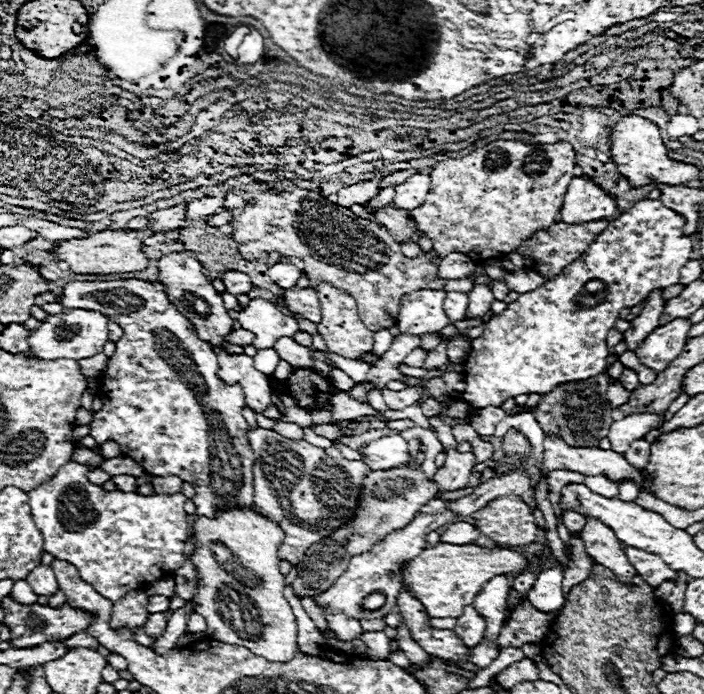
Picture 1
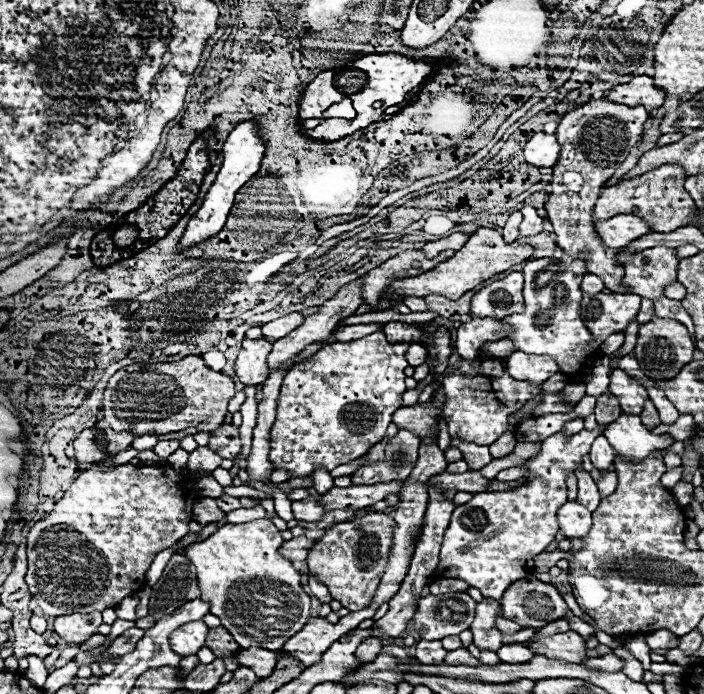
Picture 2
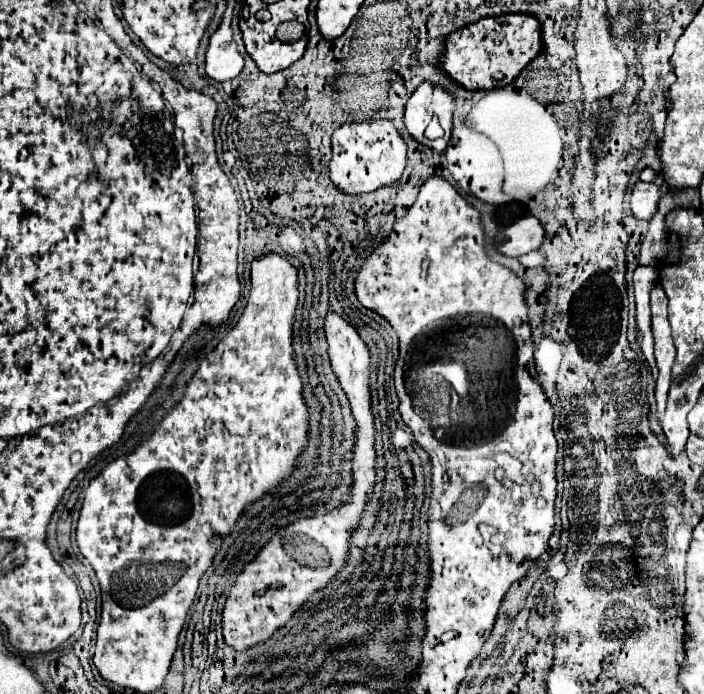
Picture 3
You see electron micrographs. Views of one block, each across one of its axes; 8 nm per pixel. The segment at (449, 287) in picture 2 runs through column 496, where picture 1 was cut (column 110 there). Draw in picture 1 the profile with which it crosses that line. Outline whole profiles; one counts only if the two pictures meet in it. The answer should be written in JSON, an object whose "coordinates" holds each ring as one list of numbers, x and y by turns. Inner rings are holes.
{"coordinates":[[102,230,92,234,84,240,62,240,60,246,56,246,52,252,58,260,68,262,70,272,76,274,120,274,120,272,136,272,144,270,148,266,148,258,140,250,142,240,136,230,124,232,124,230]]}

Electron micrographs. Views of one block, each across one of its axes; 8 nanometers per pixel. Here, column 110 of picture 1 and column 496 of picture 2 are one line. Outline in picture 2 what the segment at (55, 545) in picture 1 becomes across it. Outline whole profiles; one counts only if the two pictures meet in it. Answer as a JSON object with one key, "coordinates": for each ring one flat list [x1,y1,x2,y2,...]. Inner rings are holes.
{"coordinates":[[604,424,596,426,594,430,582,430,572,436,564,434,554,434,542,442,542,450,538,456,526,460,526,484,520,486,518,490,512,492,478,492,474,498,462,506,458,506,452,514,450,526,446,528,442,548,440,548,440,562,436,576,438,578,458,578,466,580,470,586,478,588,484,598,494,598,500,600,504,590,514,584,516,580,528,578,522,576,520,572,532,572,534,568,534,558,544,552,544,548,554,542,556,532,558,532,558,508,568,500,566,498,566,472,574,472,576,466,582,464,582,456,590,452,590,446,596,436,602,436,606,430]]}

